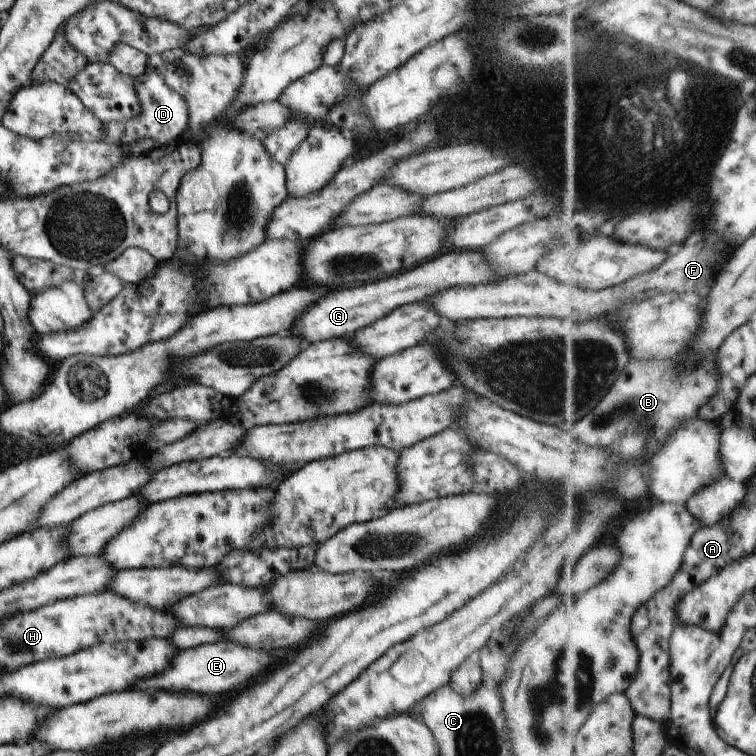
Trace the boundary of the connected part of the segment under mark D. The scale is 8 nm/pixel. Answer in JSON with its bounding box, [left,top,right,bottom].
[97,71,189,146]

